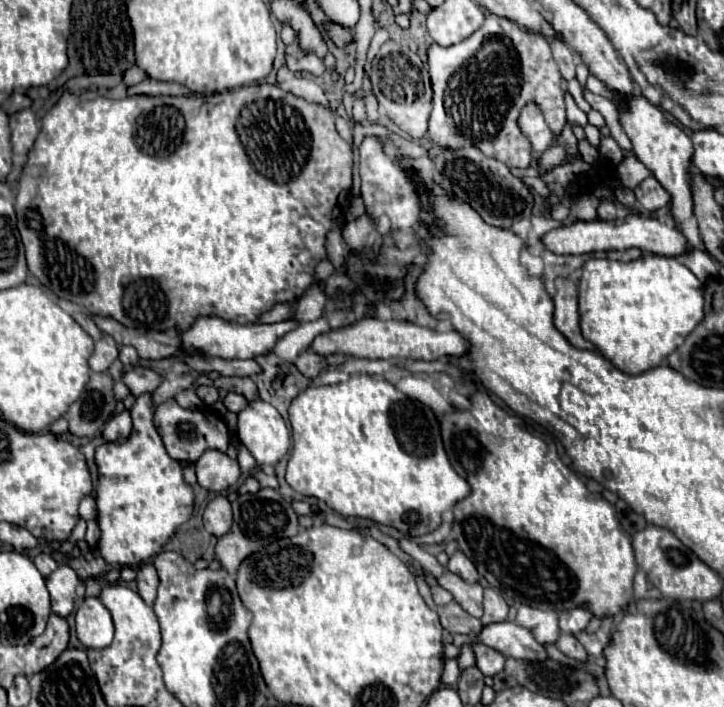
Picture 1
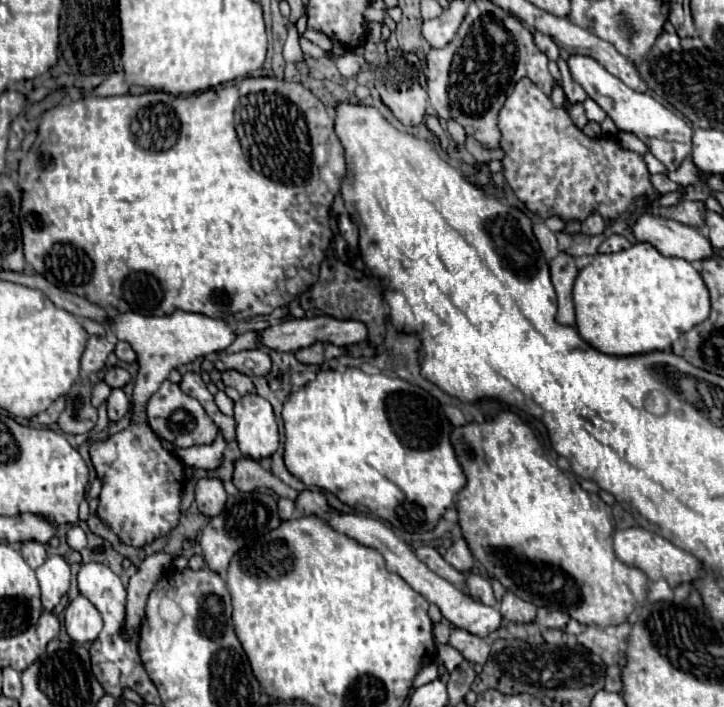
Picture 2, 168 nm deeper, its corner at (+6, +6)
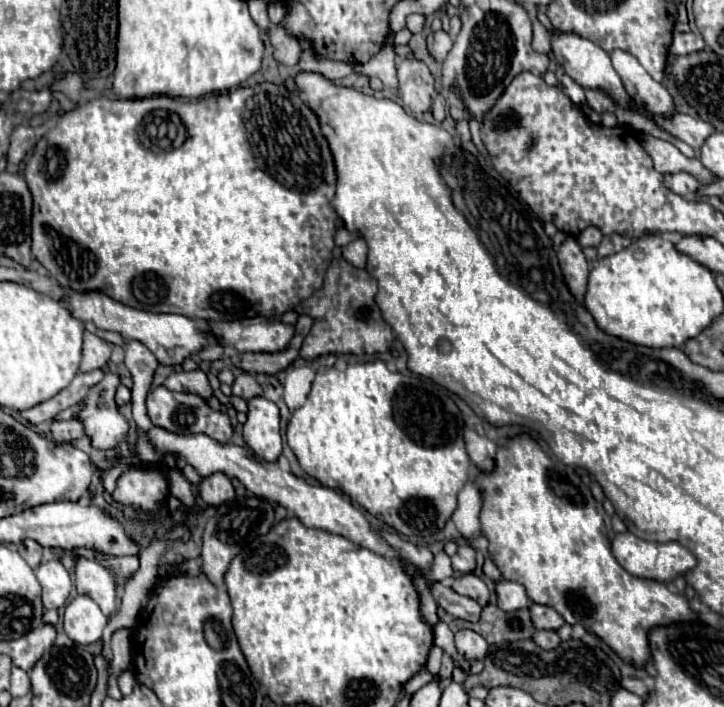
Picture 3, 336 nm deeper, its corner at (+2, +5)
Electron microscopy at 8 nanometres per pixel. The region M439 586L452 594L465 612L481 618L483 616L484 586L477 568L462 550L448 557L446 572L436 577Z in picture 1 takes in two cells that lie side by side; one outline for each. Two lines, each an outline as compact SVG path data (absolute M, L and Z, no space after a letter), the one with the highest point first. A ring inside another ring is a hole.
M457 549L451 557L448 557L446 569L449 569L450 572L463 578L463 581L470 582L471 584L478 583L481 580L477 568L475 568L473 562L467 558L467 555L463 554L462 550Z
M446 569L446 572L436 579L439 586L451 593L454 600L465 612L475 618L483 616L484 586L481 582L471 584L463 581L463 578L450 572L449 569Z

